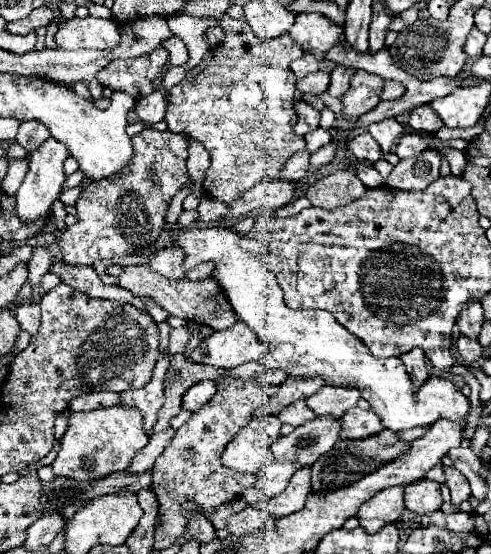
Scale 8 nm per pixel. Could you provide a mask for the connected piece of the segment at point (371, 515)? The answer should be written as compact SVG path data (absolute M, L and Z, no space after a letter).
M387 487L361 505L357 519L367 533L377 533L383 525L401 519L403 509L403 487Z

